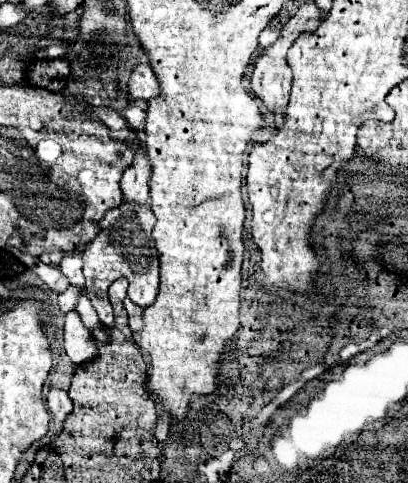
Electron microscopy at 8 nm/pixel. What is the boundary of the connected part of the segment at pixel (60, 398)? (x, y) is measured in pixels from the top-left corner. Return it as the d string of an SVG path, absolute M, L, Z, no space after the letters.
M53 388L53 390L49 390L49 396L47 396L47 408L53 414L55 432L59 434L63 430L63 422L65 422L67 414L73 410L73 402L67 392Z

